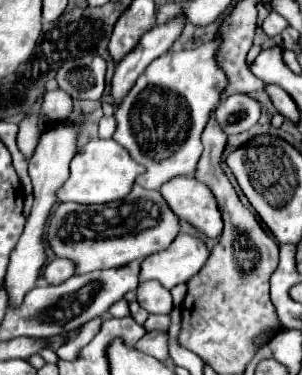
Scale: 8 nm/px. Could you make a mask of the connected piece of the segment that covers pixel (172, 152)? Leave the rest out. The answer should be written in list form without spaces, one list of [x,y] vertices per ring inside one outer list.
[[[215,34],[213,40],[191,48],[191,50],[169,50],[167,54],[159,56],[155,62],[147,66],[147,70],[137,78],[135,86],[127,92],[125,100],[119,102],[115,110],[115,122],[117,130],[113,134],[113,140],[119,142],[123,148],[129,150],[131,158],[145,166],[145,172],[141,174],[135,184],[147,188],[147,190],[159,190],[167,180],[177,176],[193,176],[197,160],[201,156],[201,132],[205,128],[205,122],[209,122],[211,108],[215,108],[221,102],[221,96],[227,86],[227,74],[217,62],[217,50],[221,46],[221,34]]]

